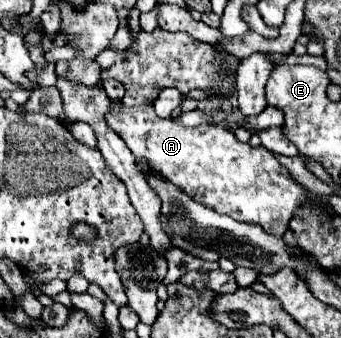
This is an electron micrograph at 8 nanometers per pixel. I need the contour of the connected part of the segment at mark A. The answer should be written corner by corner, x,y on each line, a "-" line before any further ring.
136,105
136,107
120,107
110,109
106,113
106,125
118,133
136,159
144,161
146,171
160,175
162,179
176,185
180,191
190,195
194,201
202,203
204,207
214,209
216,213
230,215
242,223
256,223
266,233
282,237
286,233
290,215
298,205
302,205
310,197
318,197
310,193
306,187
296,183
288,171
278,163
278,159
264,147
250,147
248,143
240,143
230,129
222,125
200,125
200,127
184,127
174,119
160,119
152,105

